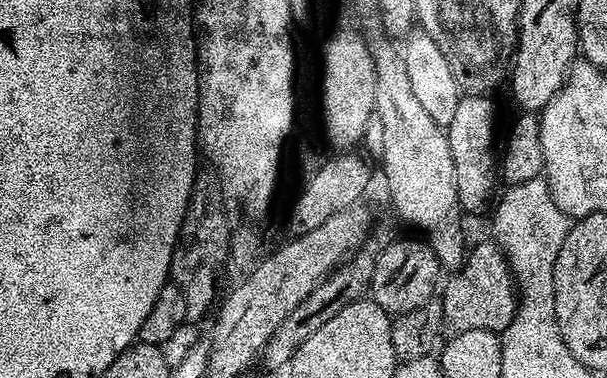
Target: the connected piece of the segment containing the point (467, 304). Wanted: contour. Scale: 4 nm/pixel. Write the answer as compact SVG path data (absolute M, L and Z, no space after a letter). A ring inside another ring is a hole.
M493 241L479 243L466 252L463 266L454 272L451 280L441 287L443 322L451 333L469 329L485 329L501 333L513 321L517 292L515 280L511 277L511 266ZM447 283L447 284L446 284ZM443 291L443 295L442 295Z

